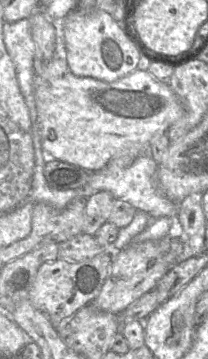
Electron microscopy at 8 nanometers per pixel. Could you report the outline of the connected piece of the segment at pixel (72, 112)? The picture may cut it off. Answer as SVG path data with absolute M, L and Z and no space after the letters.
M55 52L35 79L34 97L45 162L57 159L90 172L106 168L111 158L125 149L142 148L142 154L147 152L151 139L166 133L184 113L168 83L156 80L147 71L137 69L106 83L75 76L66 59Z

